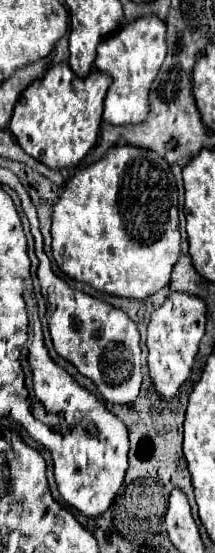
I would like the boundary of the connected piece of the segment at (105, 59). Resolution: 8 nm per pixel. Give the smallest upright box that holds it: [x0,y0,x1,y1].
[95,16,165,124]

